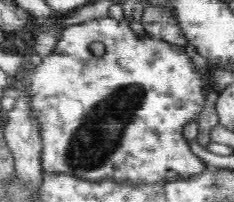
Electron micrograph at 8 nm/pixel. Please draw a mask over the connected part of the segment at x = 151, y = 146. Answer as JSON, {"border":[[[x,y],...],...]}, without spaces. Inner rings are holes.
{"border":[[[112,17],[93,19],[81,24],[68,26],[64,32],[58,47],[52,54],[43,57],[42,62],[37,66],[36,72],[30,76],[32,78],[32,101],[34,108],[38,112],[40,121],[40,134],[42,137],[42,168],[52,169],[52,171],[68,171],[74,175],[80,175],[84,179],[111,179],[122,184],[152,185],[162,182],[172,182],[176,180],[188,180],[204,174],[208,170],[208,161],[196,156],[192,152],[189,141],[184,137],[183,128],[188,119],[198,119],[199,114],[206,102],[206,90],[210,82],[210,75],[203,74],[190,61],[184,48],[172,47],[161,41],[154,41],[152,38],[139,40],[134,37],[129,22],[126,19],[116,20]],[[98,41],[104,45],[104,52],[96,56],[89,48],[90,44]]]}

